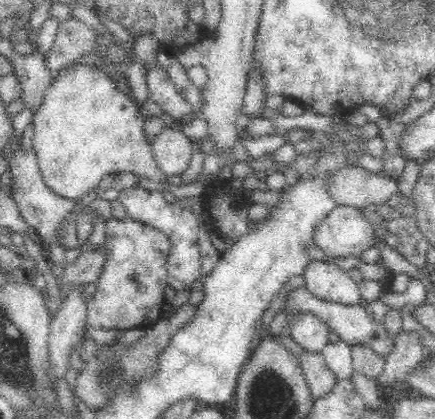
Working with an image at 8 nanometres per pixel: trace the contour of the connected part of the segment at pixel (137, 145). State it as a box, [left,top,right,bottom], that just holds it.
[31,64,168,203]

